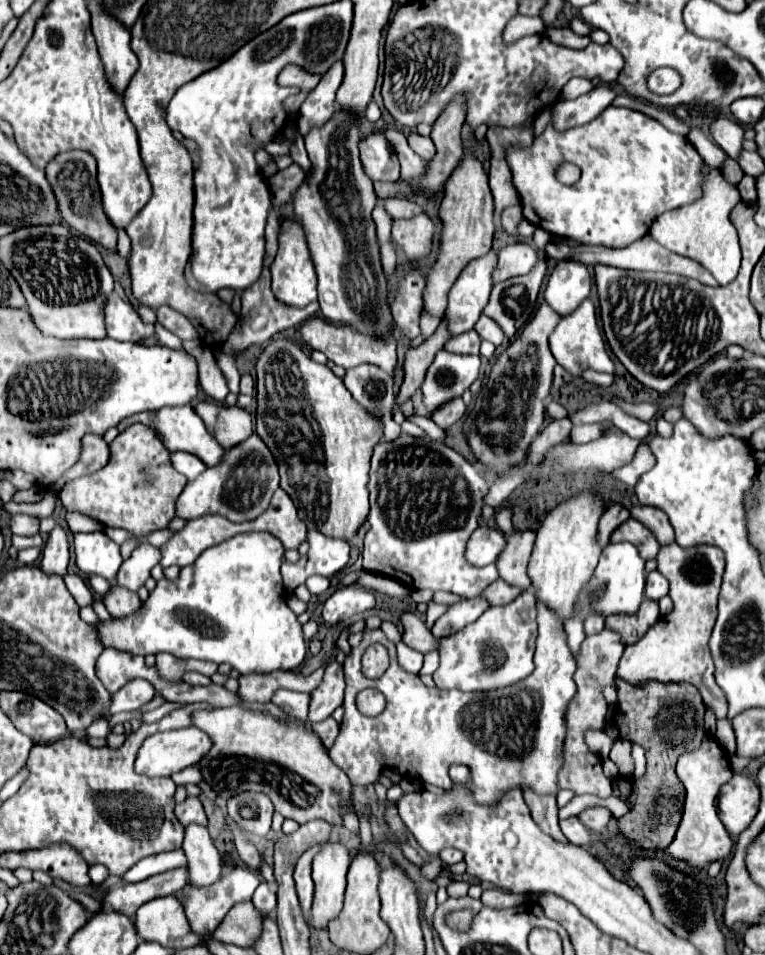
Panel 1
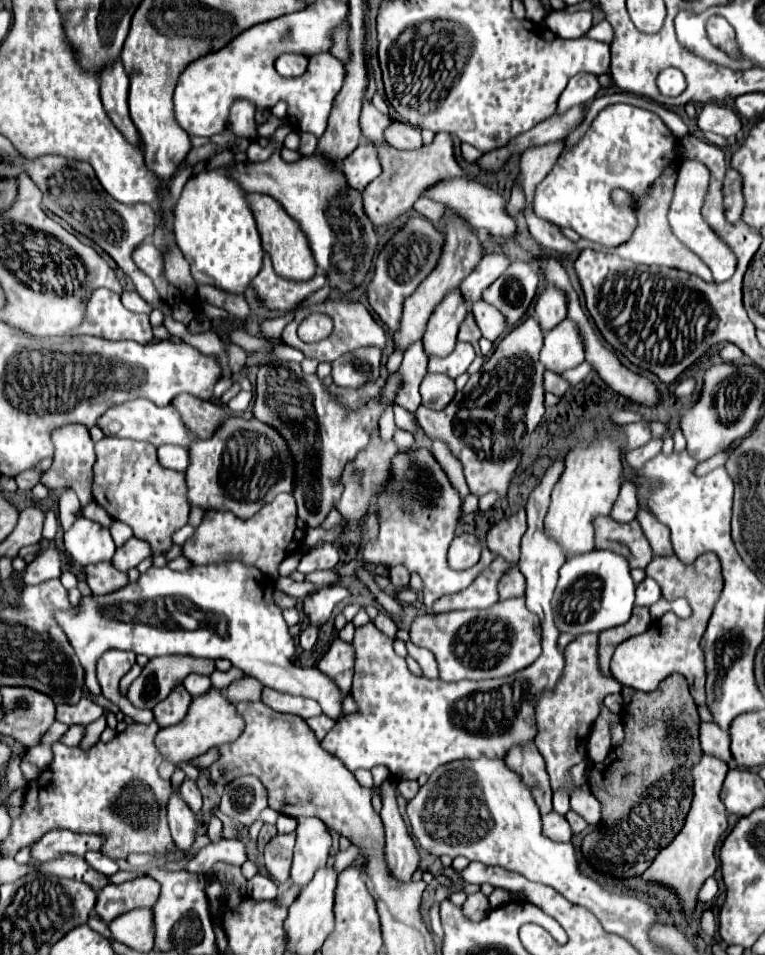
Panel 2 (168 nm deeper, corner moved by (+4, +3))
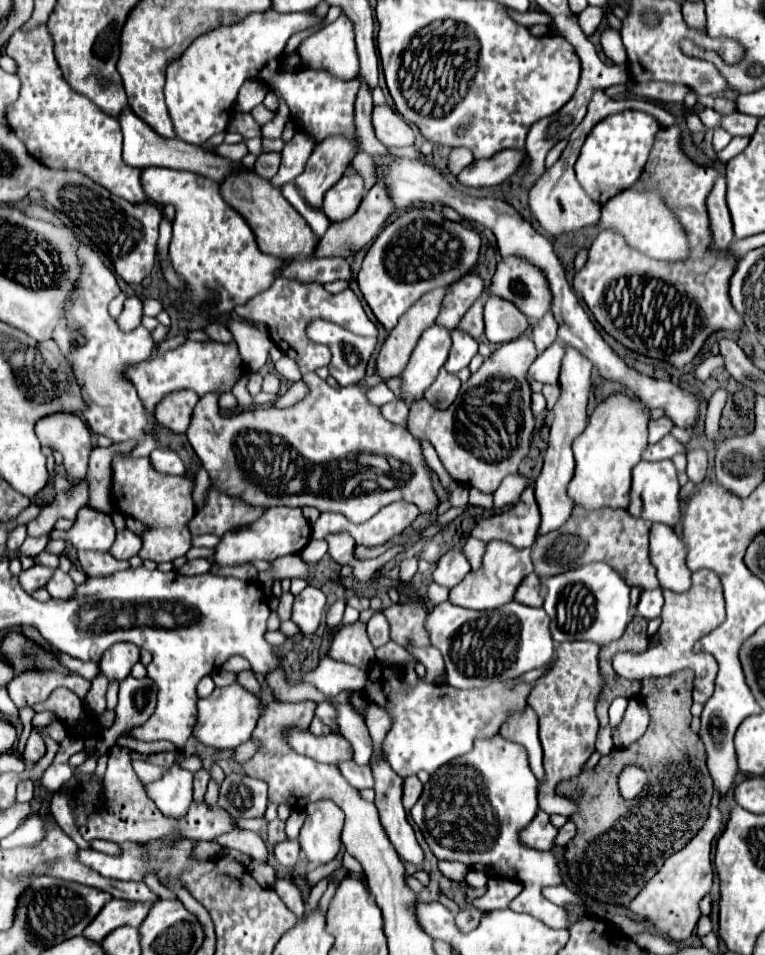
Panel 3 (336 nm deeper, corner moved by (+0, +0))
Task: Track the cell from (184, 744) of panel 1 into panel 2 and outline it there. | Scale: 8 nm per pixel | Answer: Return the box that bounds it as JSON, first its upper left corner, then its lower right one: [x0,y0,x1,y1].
[155,687,245,763]

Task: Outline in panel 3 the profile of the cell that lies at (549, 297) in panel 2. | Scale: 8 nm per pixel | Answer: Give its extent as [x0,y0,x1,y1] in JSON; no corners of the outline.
[533,312,557,352]

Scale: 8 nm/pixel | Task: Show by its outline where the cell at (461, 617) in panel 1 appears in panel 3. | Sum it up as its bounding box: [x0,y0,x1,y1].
[449,540,533,610]

